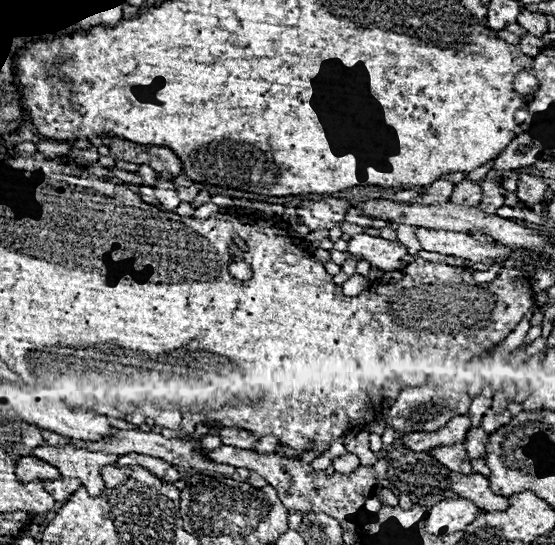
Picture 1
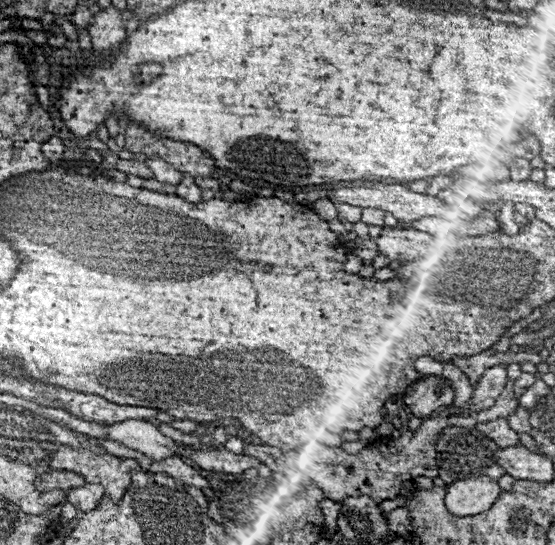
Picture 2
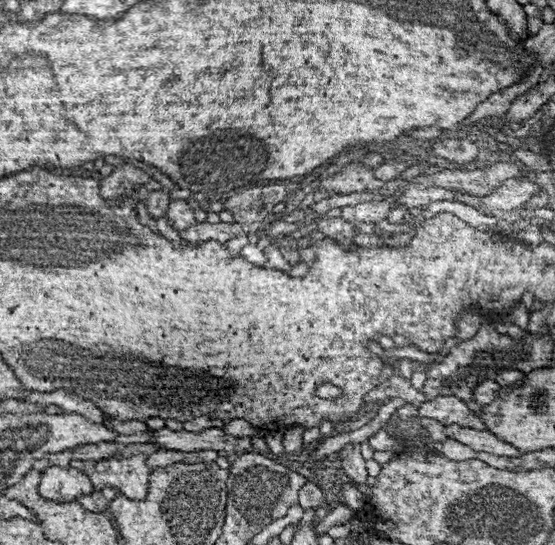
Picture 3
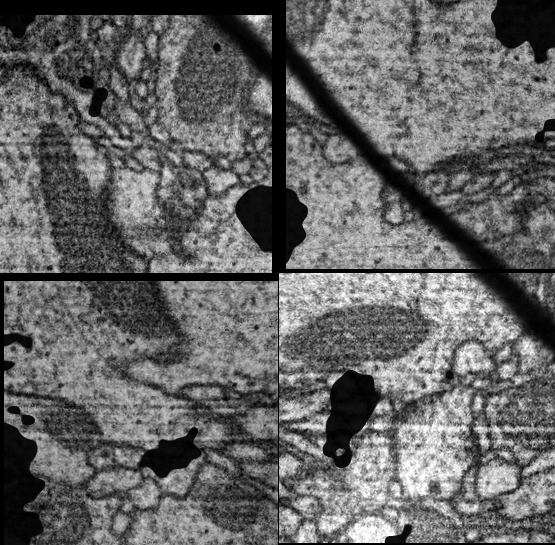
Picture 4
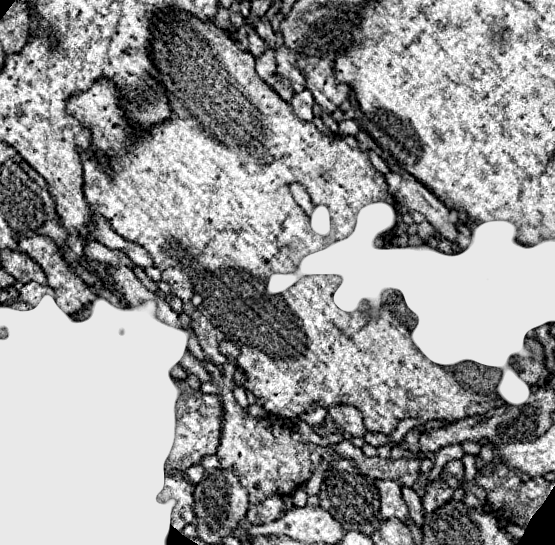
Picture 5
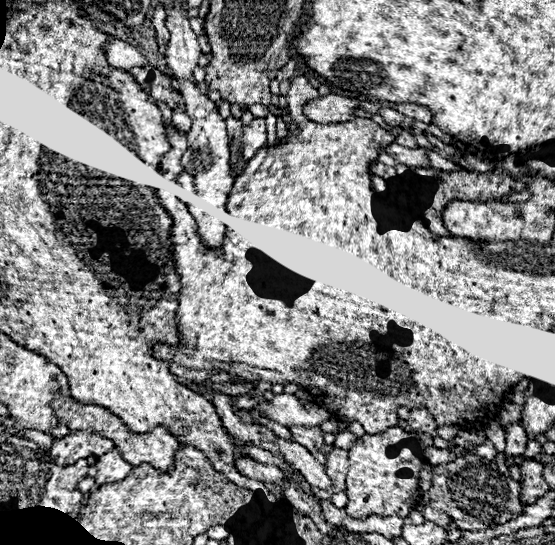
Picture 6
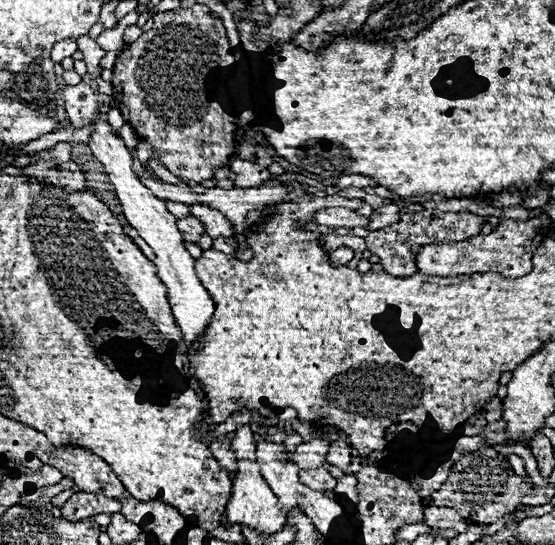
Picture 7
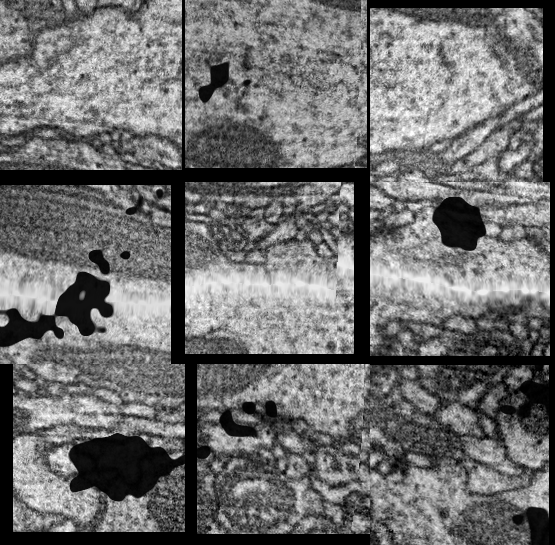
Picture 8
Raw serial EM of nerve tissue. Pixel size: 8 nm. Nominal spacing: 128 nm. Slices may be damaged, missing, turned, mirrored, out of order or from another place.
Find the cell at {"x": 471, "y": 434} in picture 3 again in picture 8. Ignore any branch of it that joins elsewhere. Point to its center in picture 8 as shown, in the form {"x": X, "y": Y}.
{"x": 485, "y": 451}

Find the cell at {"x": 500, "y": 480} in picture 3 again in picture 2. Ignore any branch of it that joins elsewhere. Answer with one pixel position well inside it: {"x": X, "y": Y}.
{"x": 518, "y": 527}

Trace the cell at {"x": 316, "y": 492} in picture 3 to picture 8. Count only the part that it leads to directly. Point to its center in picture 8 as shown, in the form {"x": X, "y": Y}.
{"x": 313, "y": 523}

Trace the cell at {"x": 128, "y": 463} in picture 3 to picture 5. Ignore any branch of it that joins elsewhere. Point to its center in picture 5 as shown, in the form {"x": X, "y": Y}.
{"x": 73, "y": 295}

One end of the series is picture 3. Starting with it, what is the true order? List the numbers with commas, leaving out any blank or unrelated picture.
3, 8, 1, 2, 5, 4, 6, 7

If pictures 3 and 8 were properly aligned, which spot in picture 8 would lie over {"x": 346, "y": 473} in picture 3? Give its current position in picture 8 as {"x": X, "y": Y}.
{"x": 346, "y": 494}

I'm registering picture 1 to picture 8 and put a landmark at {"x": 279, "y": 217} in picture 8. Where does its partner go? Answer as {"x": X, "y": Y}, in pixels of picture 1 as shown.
{"x": 286, "y": 231}

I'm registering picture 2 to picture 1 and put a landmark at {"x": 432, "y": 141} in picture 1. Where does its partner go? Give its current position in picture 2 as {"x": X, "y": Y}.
{"x": 450, "y": 128}

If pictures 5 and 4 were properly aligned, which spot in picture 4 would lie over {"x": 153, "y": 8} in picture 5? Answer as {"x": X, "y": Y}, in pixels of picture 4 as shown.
{"x": 40, "y": 196}

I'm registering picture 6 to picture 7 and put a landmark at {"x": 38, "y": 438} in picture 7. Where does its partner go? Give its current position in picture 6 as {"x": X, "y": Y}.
{"x": 54, "y": 374}

